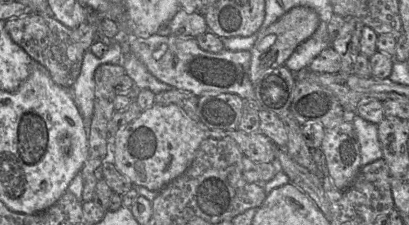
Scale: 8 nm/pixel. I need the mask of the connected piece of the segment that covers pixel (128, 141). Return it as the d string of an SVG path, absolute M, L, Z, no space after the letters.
M154 104L117 132L111 160L134 186L159 192L188 169L205 138L207 128L199 120L189 118L177 105Z

